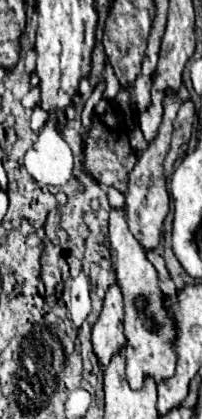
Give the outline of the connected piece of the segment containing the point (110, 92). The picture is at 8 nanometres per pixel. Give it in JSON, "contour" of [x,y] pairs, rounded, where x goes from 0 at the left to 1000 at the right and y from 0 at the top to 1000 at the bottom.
{"contour":[[[540,153],[520,158],[520,196],[530,196],[530,210],[510,220],[510,234],[559,239],[579,229],[579,220],[589,220],[599,205],[589,205],[589,191],[579,191],[579,181],[569,181],[569,172],[559,172],[559,162]]]}

